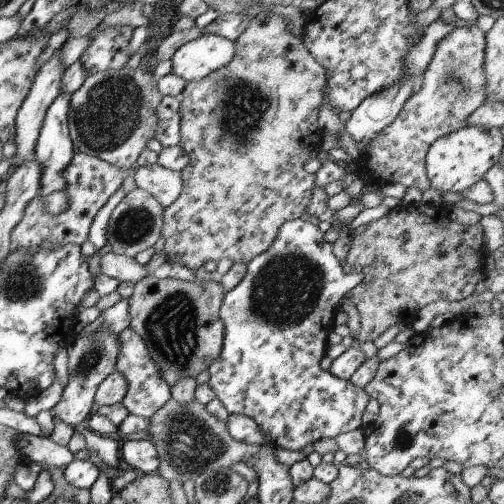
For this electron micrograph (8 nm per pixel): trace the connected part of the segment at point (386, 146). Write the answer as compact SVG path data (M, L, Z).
M467 25L457 26L437 42L424 76L401 110L367 146L355 174L366 188L381 188L399 183L423 192L430 189L425 172L425 153L437 138L465 126L465 118L485 103L483 59L484 36L481 30Z

